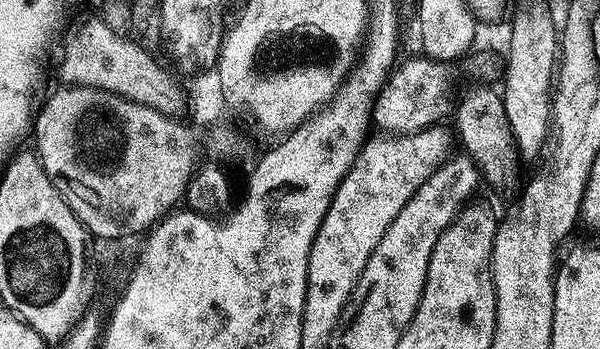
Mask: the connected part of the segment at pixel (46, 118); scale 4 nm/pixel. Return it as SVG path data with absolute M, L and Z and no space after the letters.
M61 86L57 89L47 100L40 105L40 112L36 113L33 120L33 140L35 136L35 150L40 159L41 164L49 164L49 168L57 166L57 170L53 172L65 172L65 176L71 176L73 180L81 182L81 184L75 184L73 182L73 192L77 194L73 198L73 202L68 202L68 206L75 206L75 208L89 208L91 212L99 212L99 208L91 208L93 206L93 200L95 196L99 194L91 194L93 190L99 192L99 174L93 172L93 168L89 166L83 166L83 162L77 162L77 156L75 156L75 130L73 130L73 120L75 117L79 117L83 114L83 110L91 104L95 104L99 100L99 89L85 86Z

